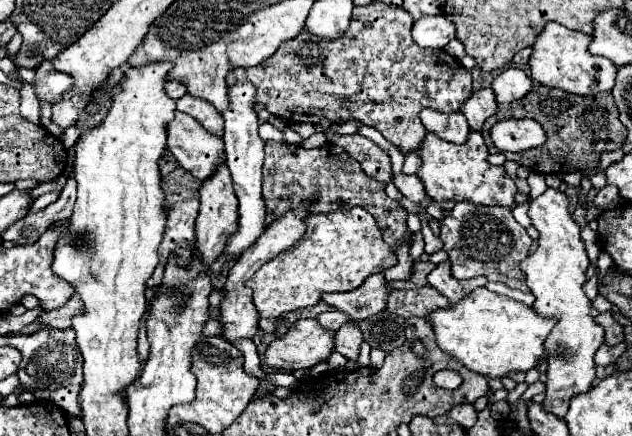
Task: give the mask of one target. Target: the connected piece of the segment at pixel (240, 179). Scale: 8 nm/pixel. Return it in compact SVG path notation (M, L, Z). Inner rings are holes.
M233 83L229 85L227 97L229 97L229 107L221 113L225 119L225 163L231 171L233 177L233 187L239 199L239 229L235 235L229 237L229 245L225 249L225 253L219 257L219 261L215 261L215 265L211 267L215 273L221 271L221 267L233 257L243 253L245 249L249 249L259 235L263 233L263 219L265 219L265 201L261 195L261 169L263 169L263 147L265 141L259 137L259 117L255 113L255 85L251 83Z

